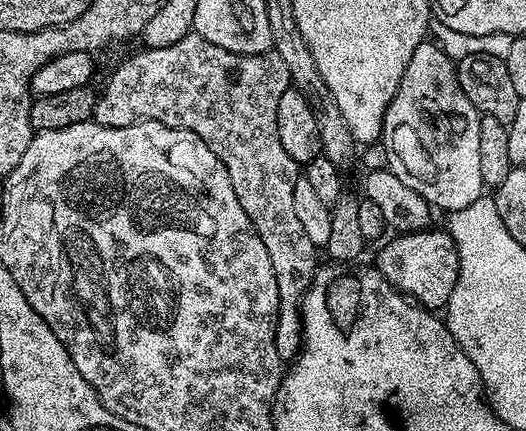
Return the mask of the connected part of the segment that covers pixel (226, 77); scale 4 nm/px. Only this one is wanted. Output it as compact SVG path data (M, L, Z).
M193 32L176 40L176 44L168 44L168 48L141 49L131 58L124 59L111 72L106 87L98 94L93 121L99 122L101 126L131 126L139 120L159 122L173 126L176 130L190 130L200 136L200 140L204 140L212 152L216 152L220 164L224 164L232 180L240 208L248 212L248 220L252 220L260 240L264 240L264 248L268 248L272 272L276 272L278 293L278 318L274 321L276 352L282 357L283 363L289 364L298 357L302 348L302 297L312 284L320 259L319 251L312 240L308 240L300 219L296 217L292 192L294 182L300 176L300 166L292 160L292 156L288 156L288 152L284 152L276 124L276 108L280 104L280 96L291 89L288 68L273 49L263 54L237 54L228 52L228 48L216 48L216 44L208 44L204 36Z

